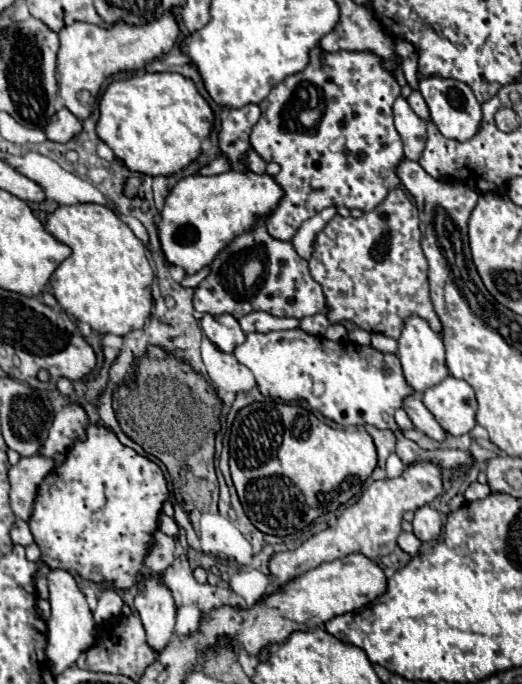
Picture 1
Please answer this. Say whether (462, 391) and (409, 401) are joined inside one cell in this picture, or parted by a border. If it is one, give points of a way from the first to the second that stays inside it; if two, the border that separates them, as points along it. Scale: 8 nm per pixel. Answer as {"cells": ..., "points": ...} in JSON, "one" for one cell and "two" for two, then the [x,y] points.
{"cells":"two","points":[[419,394],[424,406],[430,410],[438,424],[449,435]]}

